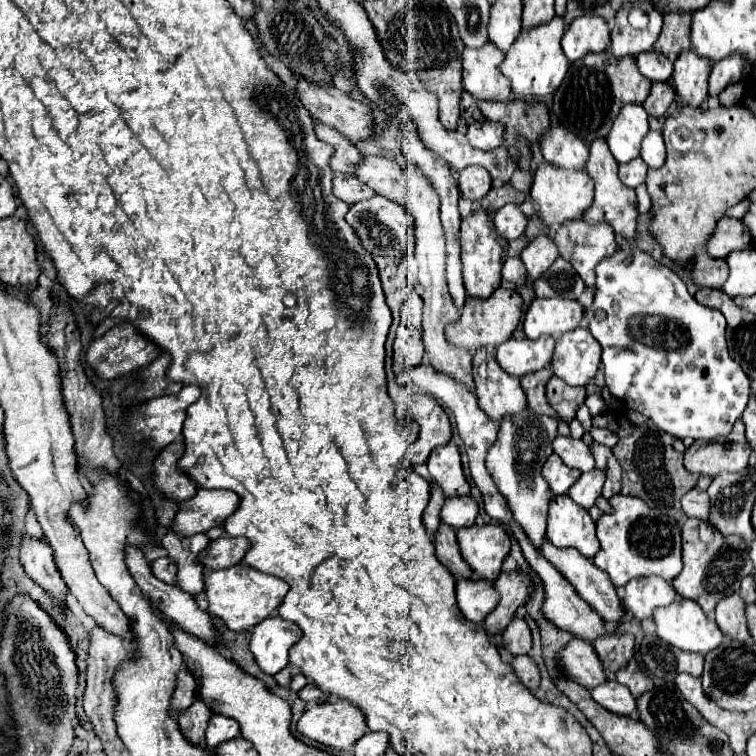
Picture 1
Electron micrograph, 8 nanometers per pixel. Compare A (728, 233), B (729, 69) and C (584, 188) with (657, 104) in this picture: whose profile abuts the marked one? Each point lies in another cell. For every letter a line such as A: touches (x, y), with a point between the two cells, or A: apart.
A: apart
B: apart
C: apart

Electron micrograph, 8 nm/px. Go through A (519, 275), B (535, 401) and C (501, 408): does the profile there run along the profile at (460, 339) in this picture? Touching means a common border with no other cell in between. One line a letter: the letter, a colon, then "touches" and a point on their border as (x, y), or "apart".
A: touches (508, 286)
B: apart
C: touches (484, 347)

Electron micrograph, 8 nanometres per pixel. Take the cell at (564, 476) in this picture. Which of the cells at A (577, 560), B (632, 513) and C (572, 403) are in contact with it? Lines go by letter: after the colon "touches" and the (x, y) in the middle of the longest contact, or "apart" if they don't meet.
A: apart
B: apart
C: apart

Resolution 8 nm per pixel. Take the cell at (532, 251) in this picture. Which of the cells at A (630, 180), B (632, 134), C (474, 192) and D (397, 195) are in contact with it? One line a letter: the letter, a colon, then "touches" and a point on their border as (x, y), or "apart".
A: apart
B: apart
C: apart
D: apart

